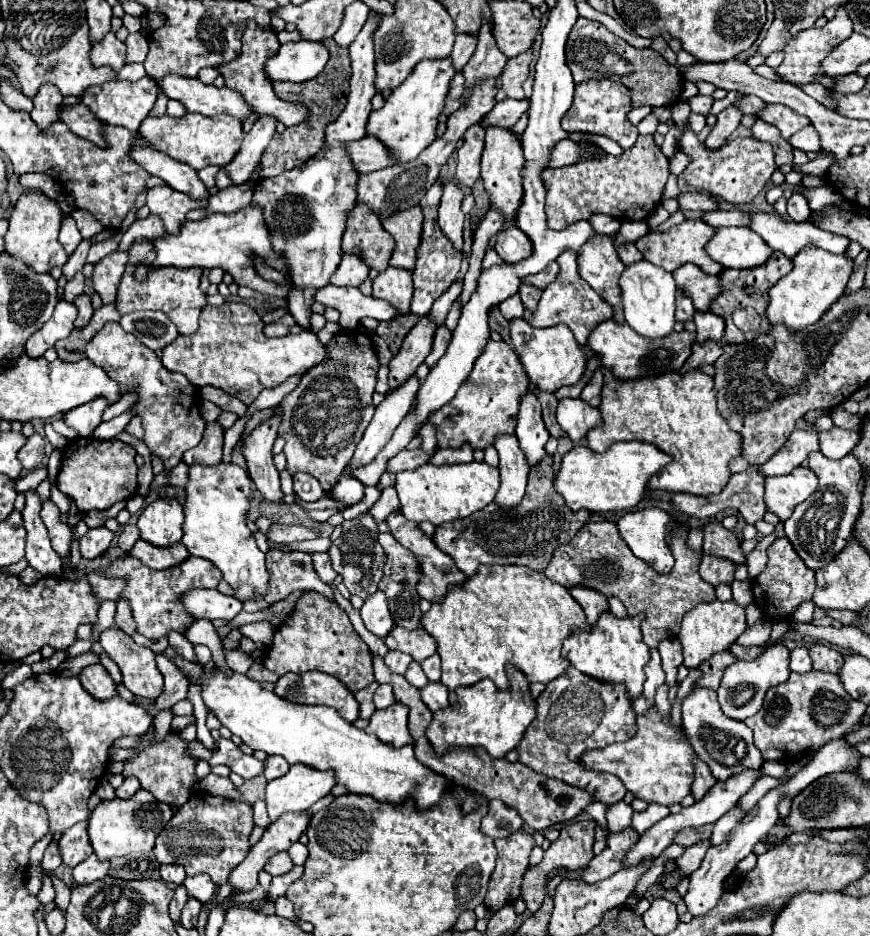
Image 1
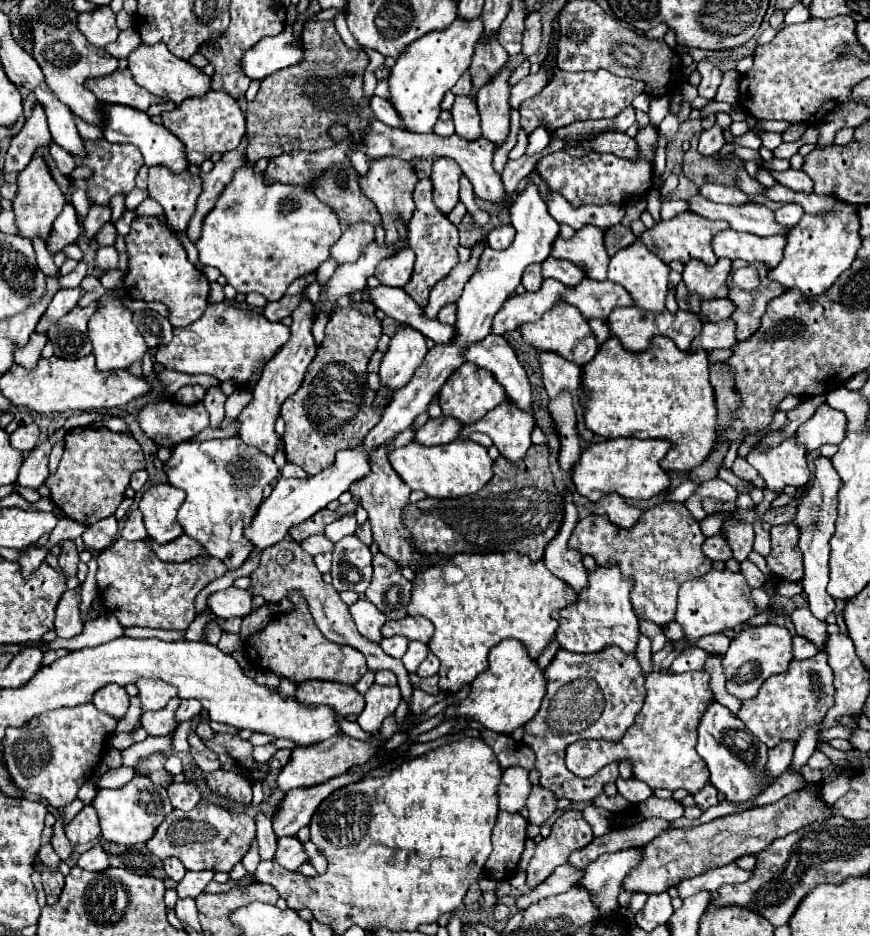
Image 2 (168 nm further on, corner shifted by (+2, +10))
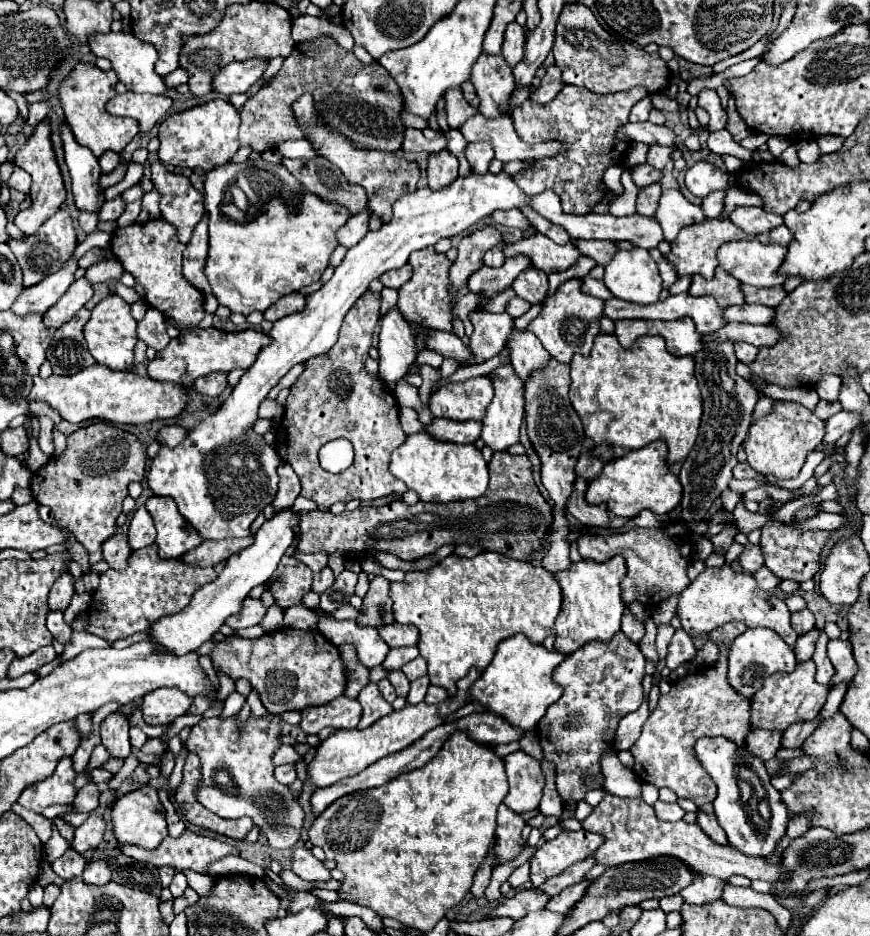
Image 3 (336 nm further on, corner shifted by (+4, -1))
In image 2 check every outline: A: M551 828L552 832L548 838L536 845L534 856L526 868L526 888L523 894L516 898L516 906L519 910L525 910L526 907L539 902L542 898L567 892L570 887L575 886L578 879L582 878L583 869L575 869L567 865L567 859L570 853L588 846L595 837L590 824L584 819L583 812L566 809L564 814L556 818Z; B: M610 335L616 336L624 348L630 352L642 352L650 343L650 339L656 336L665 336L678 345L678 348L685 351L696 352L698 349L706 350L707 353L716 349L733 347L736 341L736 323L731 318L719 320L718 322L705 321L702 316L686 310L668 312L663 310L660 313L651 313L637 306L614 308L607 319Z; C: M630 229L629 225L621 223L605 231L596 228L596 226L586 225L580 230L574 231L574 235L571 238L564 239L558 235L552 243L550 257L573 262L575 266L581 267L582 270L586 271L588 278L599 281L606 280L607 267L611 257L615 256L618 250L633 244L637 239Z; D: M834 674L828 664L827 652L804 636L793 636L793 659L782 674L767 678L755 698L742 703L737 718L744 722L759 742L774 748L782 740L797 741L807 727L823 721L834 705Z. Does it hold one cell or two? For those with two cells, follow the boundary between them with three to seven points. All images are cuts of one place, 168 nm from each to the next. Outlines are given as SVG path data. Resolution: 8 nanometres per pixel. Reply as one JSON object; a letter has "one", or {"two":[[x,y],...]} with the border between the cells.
{"A":{"two":[[566,864],[559,864],[544,881],[541,881],[534,887],[526,888]]},"B":{"two":[[705,321],[700,331],[689,343],[689,350]]},"C":{"two":[[604,231],[603,245],[605,252],[610,257]]},"D":{"two":[[820,651],[805,659],[793,659]]}}

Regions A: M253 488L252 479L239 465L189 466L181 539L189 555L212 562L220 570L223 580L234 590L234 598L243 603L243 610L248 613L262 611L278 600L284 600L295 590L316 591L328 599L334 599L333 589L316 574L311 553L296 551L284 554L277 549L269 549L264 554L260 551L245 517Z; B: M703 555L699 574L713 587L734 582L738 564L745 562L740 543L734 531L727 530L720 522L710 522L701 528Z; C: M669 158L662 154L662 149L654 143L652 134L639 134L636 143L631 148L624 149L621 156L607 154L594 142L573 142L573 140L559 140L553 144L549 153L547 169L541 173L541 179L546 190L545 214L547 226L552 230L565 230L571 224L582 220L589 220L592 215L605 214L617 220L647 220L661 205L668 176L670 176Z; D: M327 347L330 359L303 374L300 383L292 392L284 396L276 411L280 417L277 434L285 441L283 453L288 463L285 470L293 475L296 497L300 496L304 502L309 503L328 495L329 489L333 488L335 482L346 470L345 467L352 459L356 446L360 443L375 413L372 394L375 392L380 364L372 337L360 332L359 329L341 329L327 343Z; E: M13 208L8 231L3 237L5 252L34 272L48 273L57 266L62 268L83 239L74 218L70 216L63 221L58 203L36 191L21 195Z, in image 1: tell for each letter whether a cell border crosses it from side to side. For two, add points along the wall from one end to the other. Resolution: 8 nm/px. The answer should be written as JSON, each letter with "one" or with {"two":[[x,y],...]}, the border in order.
{"A":{"two":[[265,554],[264,563],[269,575],[266,593],[263,598],[250,599],[243,603]]},"B":{"two":[[703,554],[716,555],[731,560],[736,565]]},"C":{"two":[[576,143],[584,153],[582,156],[573,163],[547,169]]},"D":{"two":[[293,475],[297,471],[306,471],[319,483],[327,494]]},"E":{"two":[[63,221],[59,227],[58,240],[68,256]]}}

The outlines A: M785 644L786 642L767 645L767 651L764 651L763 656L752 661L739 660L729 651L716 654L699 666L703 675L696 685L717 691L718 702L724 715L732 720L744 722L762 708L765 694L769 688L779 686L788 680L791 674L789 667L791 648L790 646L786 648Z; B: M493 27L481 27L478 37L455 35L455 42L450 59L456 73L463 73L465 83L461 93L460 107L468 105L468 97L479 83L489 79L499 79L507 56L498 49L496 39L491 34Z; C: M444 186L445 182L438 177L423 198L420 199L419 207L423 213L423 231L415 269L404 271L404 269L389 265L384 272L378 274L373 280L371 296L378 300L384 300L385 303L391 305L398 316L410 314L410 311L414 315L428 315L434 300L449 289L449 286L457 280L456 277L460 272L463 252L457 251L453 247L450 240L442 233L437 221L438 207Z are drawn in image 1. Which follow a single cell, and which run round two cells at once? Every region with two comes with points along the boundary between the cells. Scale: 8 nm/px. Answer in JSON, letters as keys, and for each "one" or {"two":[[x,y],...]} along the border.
{"A":{"two":[[739,661],[732,663],[724,670],[717,690]]},"B":{"two":[[477,37],[475,49],[463,66],[462,72]]},"C":{"two":[[413,271],[411,273],[411,310]]}}

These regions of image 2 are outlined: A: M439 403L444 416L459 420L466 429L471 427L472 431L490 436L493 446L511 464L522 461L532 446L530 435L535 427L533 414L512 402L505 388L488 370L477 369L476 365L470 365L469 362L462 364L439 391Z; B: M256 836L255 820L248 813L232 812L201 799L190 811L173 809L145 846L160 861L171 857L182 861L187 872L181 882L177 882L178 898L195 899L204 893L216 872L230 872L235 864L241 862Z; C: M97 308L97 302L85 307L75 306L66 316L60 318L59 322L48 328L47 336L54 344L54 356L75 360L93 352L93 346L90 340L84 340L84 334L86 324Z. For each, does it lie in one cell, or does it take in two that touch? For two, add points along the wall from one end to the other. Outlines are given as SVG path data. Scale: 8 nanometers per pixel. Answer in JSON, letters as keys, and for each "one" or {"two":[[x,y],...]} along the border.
{"A":{"two":[[506,398],[488,411],[470,426]]},"B":{"two":[[187,871],[211,869],[215,872]]},"C":"one"}

